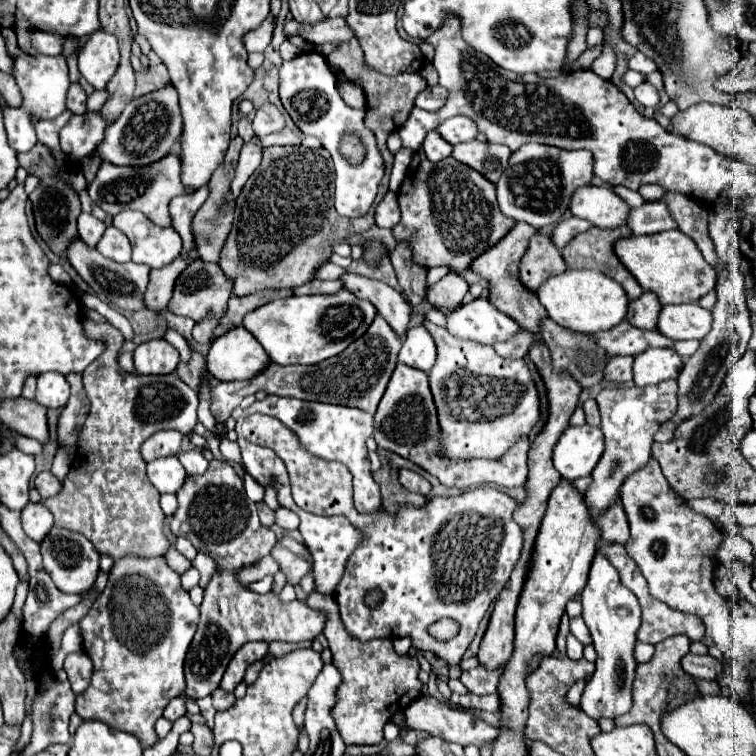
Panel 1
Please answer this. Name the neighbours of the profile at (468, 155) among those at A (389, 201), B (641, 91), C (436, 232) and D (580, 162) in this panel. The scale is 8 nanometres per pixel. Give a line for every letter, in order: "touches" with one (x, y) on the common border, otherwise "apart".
A: apart
B: apart
C: touches (474, 169)
D: touches (505, 169)

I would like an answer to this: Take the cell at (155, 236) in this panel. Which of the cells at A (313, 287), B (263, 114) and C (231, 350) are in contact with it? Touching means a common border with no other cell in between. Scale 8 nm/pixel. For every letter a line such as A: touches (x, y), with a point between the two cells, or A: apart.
A: apart
B: apart
C: apart

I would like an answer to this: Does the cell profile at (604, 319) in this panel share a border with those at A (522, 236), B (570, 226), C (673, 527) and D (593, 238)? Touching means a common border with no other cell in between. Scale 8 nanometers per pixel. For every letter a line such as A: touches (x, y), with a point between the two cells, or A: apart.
A: touches (542, 304)
B: apart
C: apart
D: touches (608, 277)

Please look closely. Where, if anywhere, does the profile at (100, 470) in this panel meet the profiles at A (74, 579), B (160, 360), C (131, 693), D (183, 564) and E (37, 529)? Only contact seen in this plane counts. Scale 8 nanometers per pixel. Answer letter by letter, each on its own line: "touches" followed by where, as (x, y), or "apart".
A: touches (82, 535)
B: touches (154, 374)
C: touches (139, 556)
D: touches (166, 537)
E: touches (49, 512)

